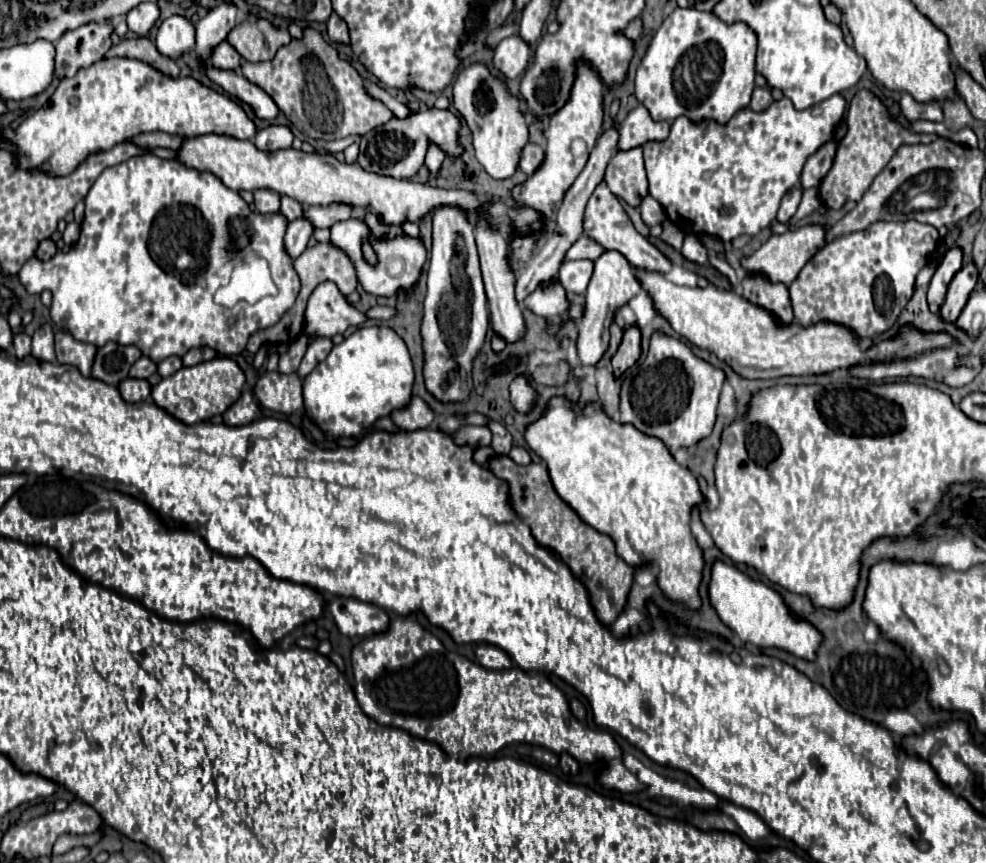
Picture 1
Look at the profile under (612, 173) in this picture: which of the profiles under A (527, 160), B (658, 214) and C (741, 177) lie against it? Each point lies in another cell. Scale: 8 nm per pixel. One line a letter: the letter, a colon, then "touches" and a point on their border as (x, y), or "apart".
A: apart
B: touches (641, 200)
C: touches (645, 170)

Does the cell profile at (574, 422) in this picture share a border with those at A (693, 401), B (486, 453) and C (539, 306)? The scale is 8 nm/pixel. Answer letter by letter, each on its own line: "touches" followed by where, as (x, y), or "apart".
A: touches (647, 435)
B: apart
C: apart

